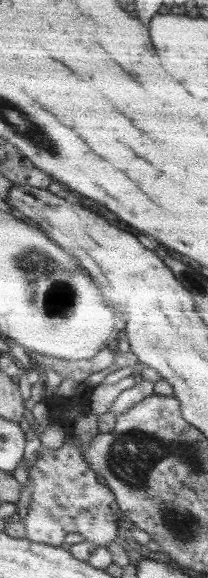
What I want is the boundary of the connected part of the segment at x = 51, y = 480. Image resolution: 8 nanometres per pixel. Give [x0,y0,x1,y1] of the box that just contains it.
[26,440,124,546]

